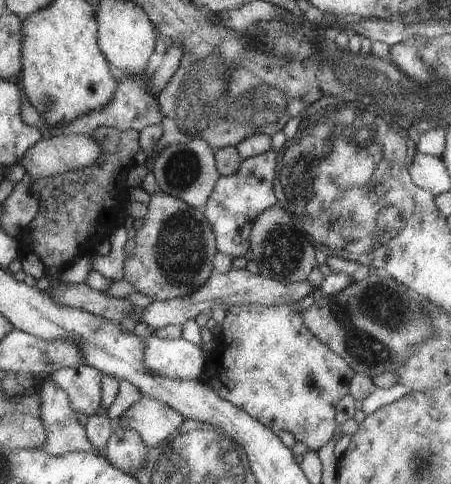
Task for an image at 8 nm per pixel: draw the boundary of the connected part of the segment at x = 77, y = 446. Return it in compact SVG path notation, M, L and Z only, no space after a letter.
M52 377L43 379L39 395L42 397L40 418L48 433L43 450L48 455L58 456L73 451L103 455L92 445L85 427L78 422L68 394L52 381Z

